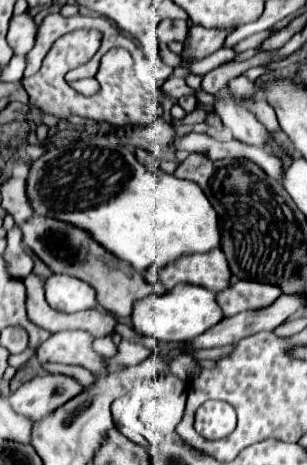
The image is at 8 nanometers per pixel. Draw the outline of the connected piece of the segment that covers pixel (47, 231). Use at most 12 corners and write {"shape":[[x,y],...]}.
{"shape":[[31,216],[23,242],[51,268],[91,284],[129,316],[159,290],[71,224]]}

